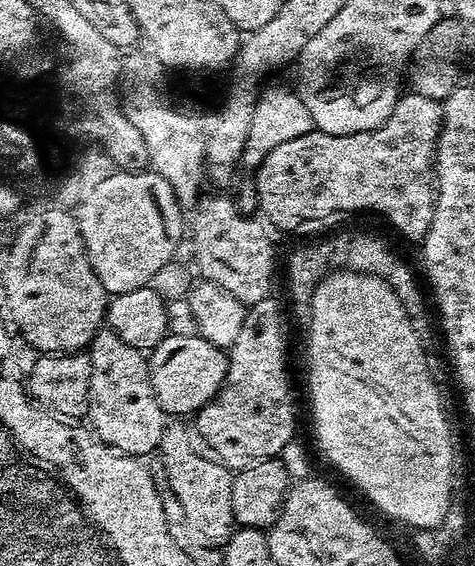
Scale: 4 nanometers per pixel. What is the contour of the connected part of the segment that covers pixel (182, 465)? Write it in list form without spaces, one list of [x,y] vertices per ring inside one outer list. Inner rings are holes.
[[[167,425],[162,433],[157,453],[163,462],[164,470],[168,476],[168,484],[180,500],[184,513],[188,516],[189,524],[208,541],[209,545],[221,548],[226,545],[234,535],[236,523],[232,512],[232,484],[234,474],[227,466],[222,466],[213,458],[207,456],[192,441],[191,435],[182,426]],[[190,438],[191,442],[190,443]]]

